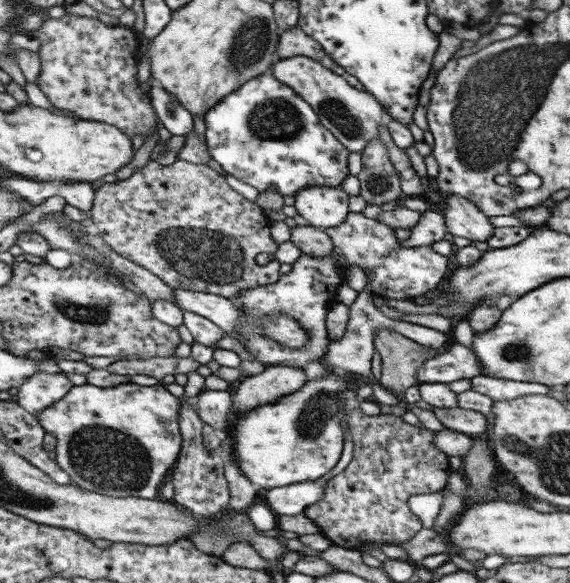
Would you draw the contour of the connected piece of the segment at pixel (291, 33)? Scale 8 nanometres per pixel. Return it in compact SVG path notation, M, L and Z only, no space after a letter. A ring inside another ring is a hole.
M296 24L292 28L280 31L278 42L278 57L279 59L292 58L292 56L306 56L313 59L318 64L330 69L330 72L344 74L344 69L338 67L334 61L330 61L330 57L322 51L322 48L317 42L310 38Z

